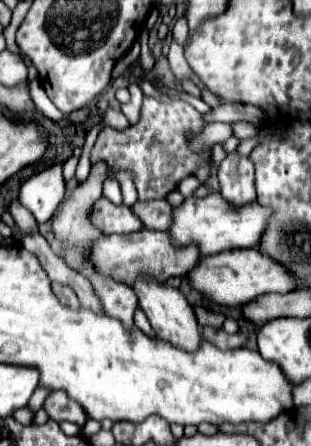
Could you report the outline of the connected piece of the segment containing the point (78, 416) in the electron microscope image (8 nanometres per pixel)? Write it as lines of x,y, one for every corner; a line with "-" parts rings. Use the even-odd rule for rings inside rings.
63,391
49,393
43,403
43,409
53,421
71,421
79,427
83,427
87,421
87,415
83,413
83,409
79,409
79,405
69,401
69,397

